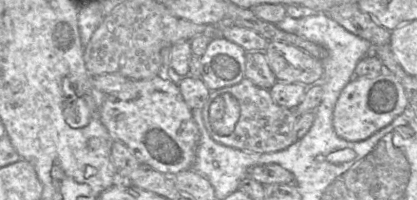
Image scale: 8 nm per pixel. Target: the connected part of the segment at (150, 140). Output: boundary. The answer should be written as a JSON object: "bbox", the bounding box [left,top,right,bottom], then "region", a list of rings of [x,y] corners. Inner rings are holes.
{"bbox":[100,75,200,176],"region":[[[158,75],[146,80],[129,80],[120,91],[105,96],[100,118],[113,140],[123,142],[142,164],[171,176],[192,168],[200,132],[192,109],[184,101],[179,86],[170,79],[163,79]]]}

